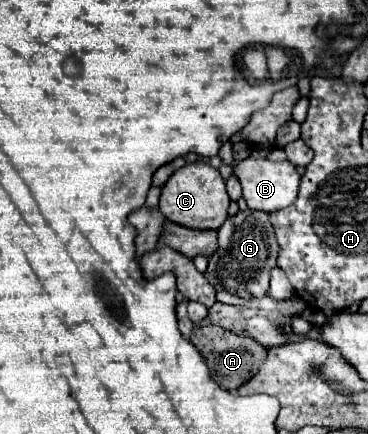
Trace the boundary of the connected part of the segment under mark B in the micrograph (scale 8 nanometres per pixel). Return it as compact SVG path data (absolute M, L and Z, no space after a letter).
M246 158L242 162L238 162L232 172L236 174L242 192L244 192L244 200L248 204L250 210L264 210L264 212L274 212L280 208L290 206L296 196L298 196L298 186L300 186L300 174L298 170L286 160L286 162L272 162L268 158Z

